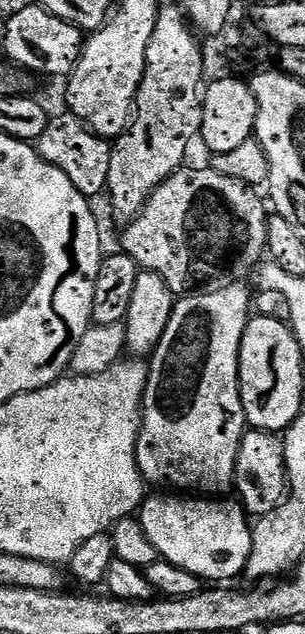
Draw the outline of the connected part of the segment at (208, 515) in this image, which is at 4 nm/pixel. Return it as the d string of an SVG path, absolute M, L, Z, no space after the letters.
M211 496L167 497L171 498L148 497L137 511L139 523L143 525L143 535L151 541L156 555L162 561L173 564L177 568L185 568L185 572L193 572L193 576L211 584L230 583L227 582L230 578L235 578L238 574L242 575L246 571L253 548L251 535L253 526L238 501L223 502L227 500L216 500Z

